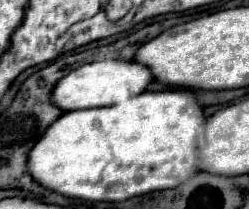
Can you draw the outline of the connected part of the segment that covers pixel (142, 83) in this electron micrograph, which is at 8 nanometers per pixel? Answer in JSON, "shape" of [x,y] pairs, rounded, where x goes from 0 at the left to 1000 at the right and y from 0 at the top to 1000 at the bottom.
{"shape":[[[422,282],[422,292],[325,311],[317,330],[261,359],[221,407],[213,474],[229,512],[253,512],[253,531],[414,512],[414,502],[454,502],[486,474],[518,474],[574,445],[614,388],[622,388],[614,340],[590,311],[566,311],[550,292],[494,292],[494,282]]]}

